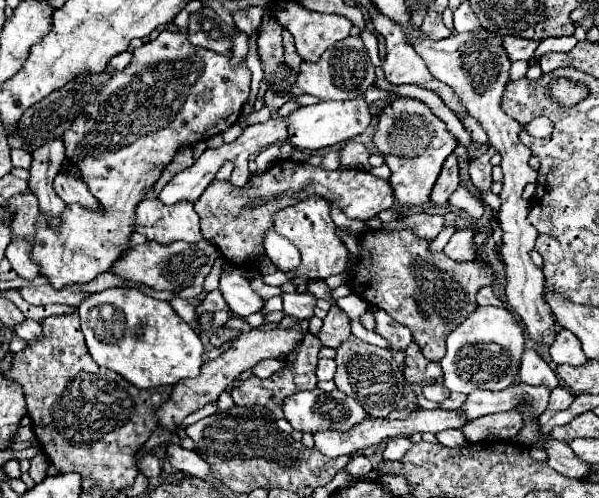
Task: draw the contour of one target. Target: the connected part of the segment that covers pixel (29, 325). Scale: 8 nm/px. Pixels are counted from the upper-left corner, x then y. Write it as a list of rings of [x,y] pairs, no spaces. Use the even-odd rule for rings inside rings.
[[[24,320],[22,324],[16,326],[16,336],[24,338],[26,342],[34,342],[34,340],[42,340],[42,326],[36,320]]]

